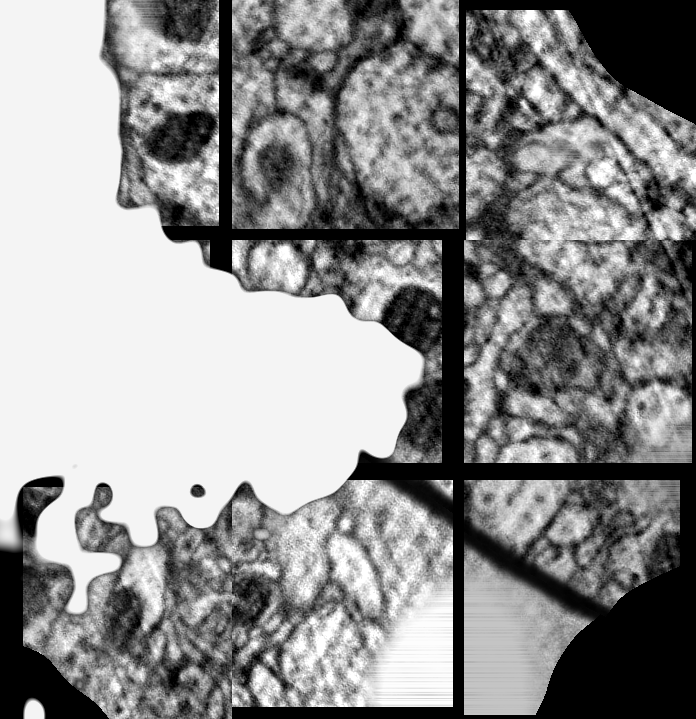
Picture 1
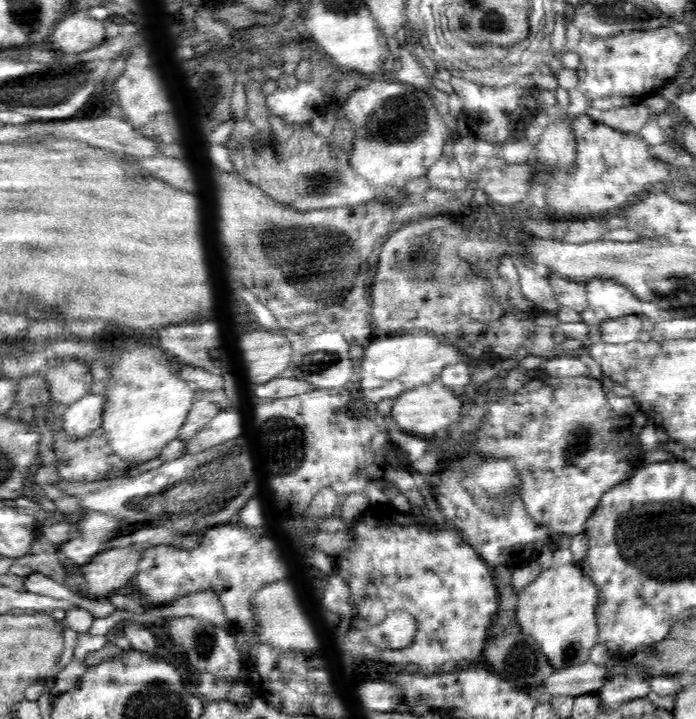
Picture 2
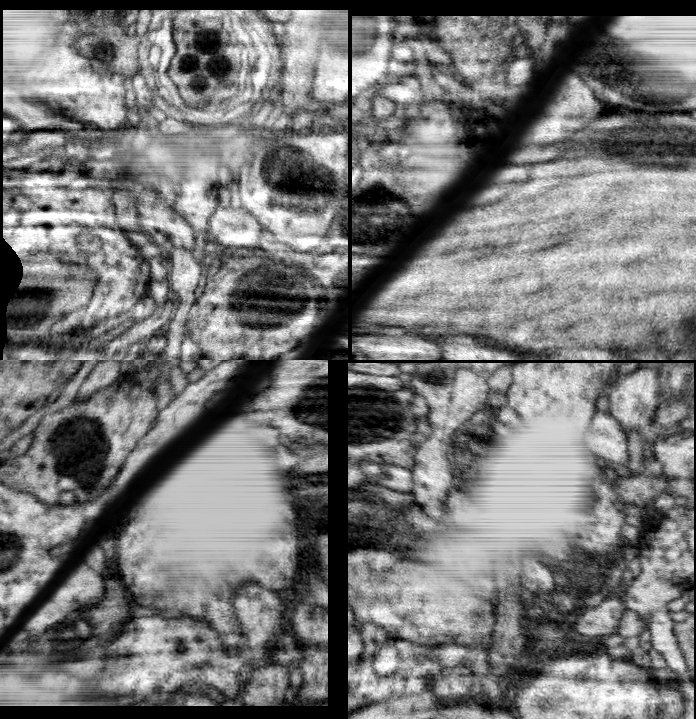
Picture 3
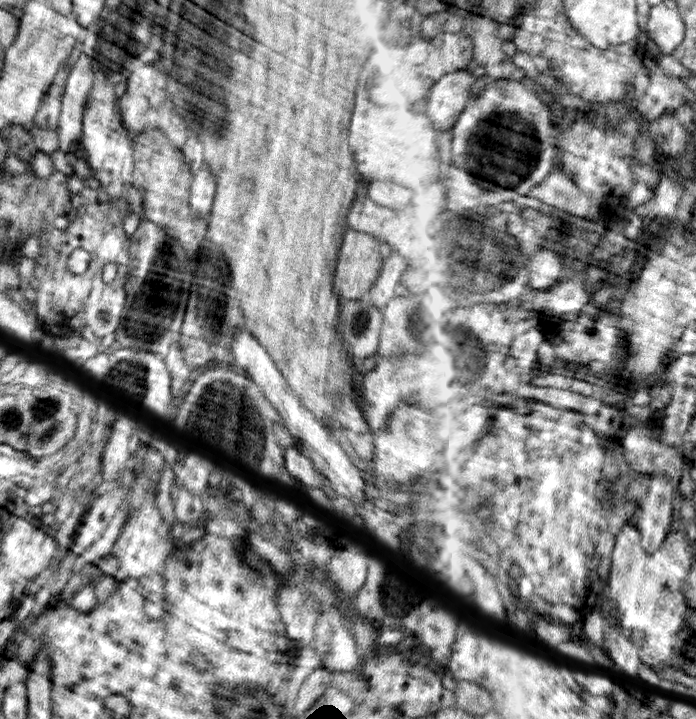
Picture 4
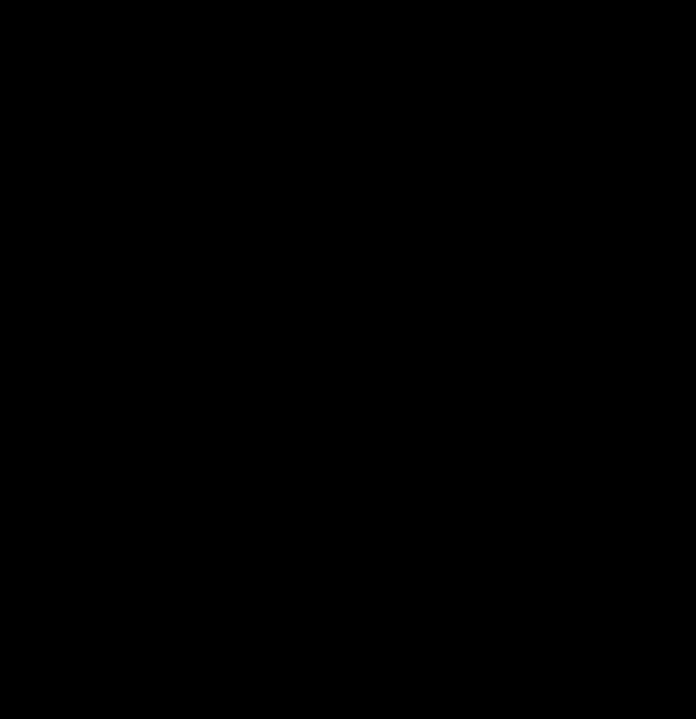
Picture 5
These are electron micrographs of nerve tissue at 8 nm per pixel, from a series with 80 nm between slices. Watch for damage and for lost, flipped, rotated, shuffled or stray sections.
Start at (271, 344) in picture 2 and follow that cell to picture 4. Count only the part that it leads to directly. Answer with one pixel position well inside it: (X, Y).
(360, 259)

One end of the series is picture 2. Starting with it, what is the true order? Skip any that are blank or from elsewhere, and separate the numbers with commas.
2, 1, 3, 4

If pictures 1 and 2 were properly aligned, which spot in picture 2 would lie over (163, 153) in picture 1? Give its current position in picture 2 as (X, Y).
(586, 415)

